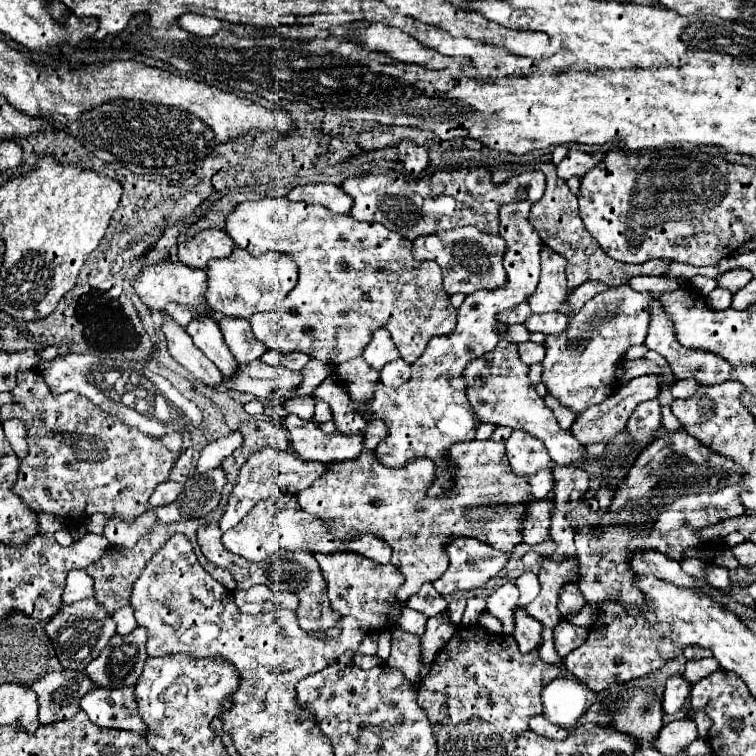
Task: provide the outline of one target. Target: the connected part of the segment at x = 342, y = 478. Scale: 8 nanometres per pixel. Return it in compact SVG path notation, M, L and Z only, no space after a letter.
M493 440L457 442L449 448L449 466L453 468L451 490L443 498L431 498L427 496L431 482L435 482L435 464L431 460L419 458L403 468L387 468L379 462L379 458L375 458L373 450L363 450L353 460L327 464L327 474L319 476L307 490L301 490L297 498L305 512L325 518L331 530L341 540L349 540L353 528L359 532L371 532L381 536L393 548L391 562L399 566L399 570L405 576L403 586L395 594L395 598L399 598L399 602L405 604L407 598L411 598L411 594L419 590L419 586L423 586L425 582L435 582L443 576L443 572L449 566L447 542L451 542L451 538L457 536L479 538L481 542L487 542L497 550L511 552L515 548L515 514L519 510L527 510L527 504L537 502L537 498L531 494L529 480L519 478L511 470L503 442Z

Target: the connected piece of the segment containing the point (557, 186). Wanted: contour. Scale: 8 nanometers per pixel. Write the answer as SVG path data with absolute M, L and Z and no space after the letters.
M545 162L545 164L539 164L539 170L547 178L547 188L545 188L543 198L531 206L529 222L535 226L535 230L539 232L545 246L553 248L557 254L561 254L569 260L569 266L567 266L567 288L569 290L581 286L587 280L601 282L601 284L607 284L607 286L621 286L621 284L627 284L635 276L643 276L643 274L661 276L663 272L667 272L667 266L671 264L669 260L649 260L649 262L639 264L639 266L627 266L623 262L617 262L617 260L609 258L601 250L601 246L595 242L595 238L585 230L585 226L579 218L577 196L569 190L565 180L561 180L555 174L555 166L551 162Z

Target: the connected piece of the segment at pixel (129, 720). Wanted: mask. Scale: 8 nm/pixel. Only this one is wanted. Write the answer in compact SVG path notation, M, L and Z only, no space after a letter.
M135 686L95 688L81 700L81 708L89 716L89 720L101 728L131 730L147 736L149 730L139 718L133 690Z

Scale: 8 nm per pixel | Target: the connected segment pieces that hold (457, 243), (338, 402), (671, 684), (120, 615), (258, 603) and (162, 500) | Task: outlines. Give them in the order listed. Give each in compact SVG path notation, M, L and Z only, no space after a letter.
M455 228L439 234L419 236L413 242L413 256L415 260L427 262L435 260L443 268L443 286L447 294L463 292L471 294L477 290L495 290L507 282L507 274L503 268L503 250L505 242L501 236L491 236L467 228Z
M327 378L317 390L315 396L325 400L333 410L333 422L341 432L355 432L359 428L365 428L365 420L357 412L355 404L351 402L345 388L341 388L335 378Z
M673 674L669 680L667 680L667 686L665 686L665 694L663 694L663 712L665 714L675 714L683 708L687 696L691 692L691 682L687 682L683 678L683 674Z
M129 606L119 608L119 610L113 614L113 620L115 620L115 624L117 624L117 632L119 632L119 634L129 634L131 630L137 628L133 610L131 610Z
M253 586L247 590L233 590L235 604L239 606L241 612L245 614L261 614L261 612L271 612L277 610L279 606L289 606L291 610L297 608L299 600L295 594L275 594L267 586Z
M161 482L159 486L157 486L157 490L153 492L153 496L151 496L151 500L149 500L149 510L153 510L153 508L157 508L159 504L161 506L165 506L165 504L169 504L169 502L175 502L175 498L179 496L179 492L183 490L183 484L179 484L179 482Z

